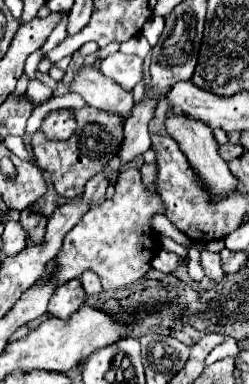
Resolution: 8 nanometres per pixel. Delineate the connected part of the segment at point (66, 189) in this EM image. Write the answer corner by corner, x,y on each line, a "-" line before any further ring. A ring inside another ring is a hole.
84,106
80,110
74,110
74,118
76,118
76,126
78,126
76,134
64,142
48,140
41,128
32,136
32,150
38,160
38,166
48,172
56,192
64,198
82,196
86,182
92,176
104,172
106,164
112,160
108,156
112,156
112,152
114,152
112,132
116,136
116,152
124,140
124,116
120,116
120,114
110,114
104,110
96,110
92,106
-
108,128
110,128
110,132
108,132

